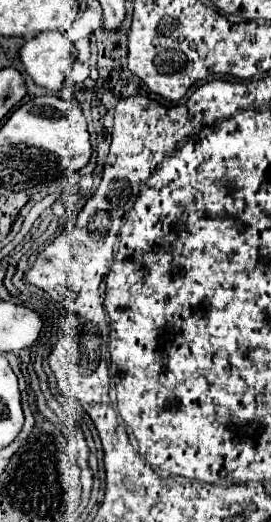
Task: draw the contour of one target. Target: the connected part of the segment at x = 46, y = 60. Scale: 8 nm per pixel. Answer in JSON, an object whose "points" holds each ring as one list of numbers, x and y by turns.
{"points":[[43,31,21,47,19,57,35,85,59,91,77,59,77,49,61,33]]}

